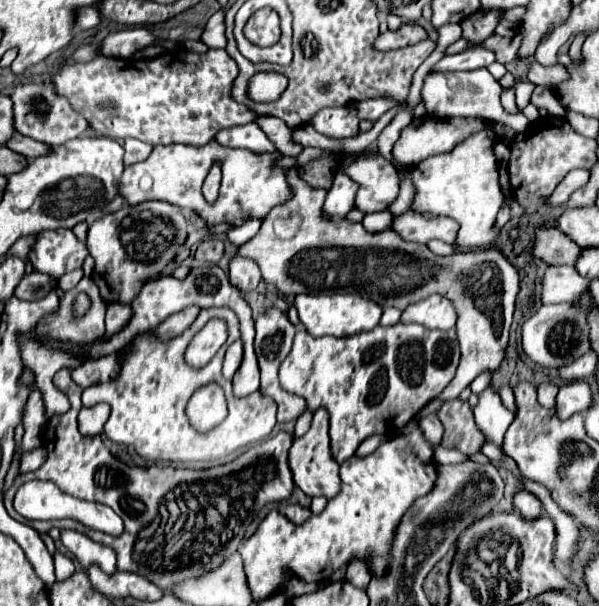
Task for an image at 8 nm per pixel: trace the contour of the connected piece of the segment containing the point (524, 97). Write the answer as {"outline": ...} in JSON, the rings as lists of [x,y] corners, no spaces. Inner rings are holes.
{"outline":[[[519,82],[515,86],[515,100],[519,109],[525,108],[530,103],[530,98],[535,85],[530,82]]]}

